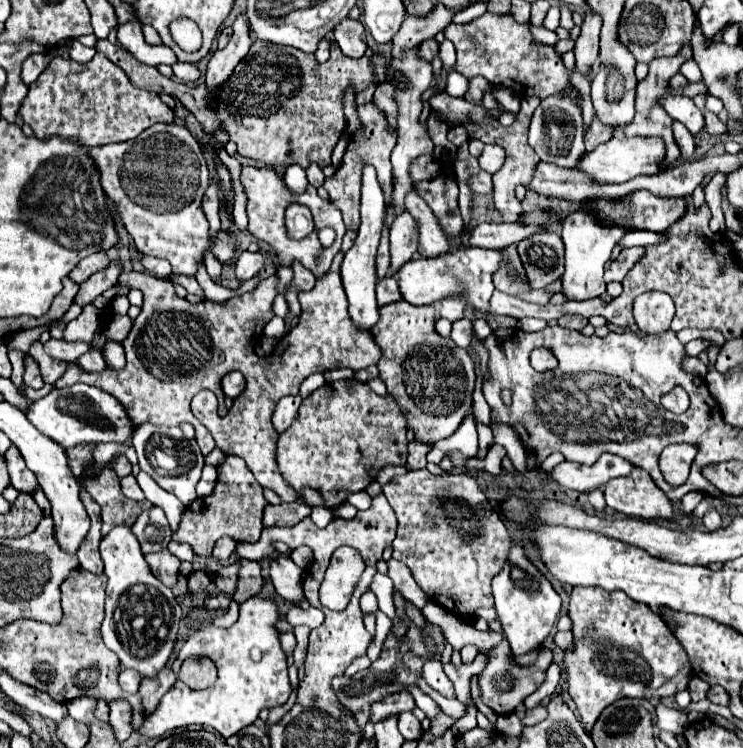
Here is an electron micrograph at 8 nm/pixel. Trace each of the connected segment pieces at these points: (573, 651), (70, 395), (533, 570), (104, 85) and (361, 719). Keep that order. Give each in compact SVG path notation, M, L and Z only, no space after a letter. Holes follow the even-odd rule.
M576 586L570 596L568 616L572 620L574 642L568 650L564 650L564 672L568 682L568 694L576 702L578 712L582 716L582 724L588 732L598 720L600 712L620 698L652 698L652 696L666 698L674 696L676 692L688 686L692 678L690 660L686 658L684 648L676 642L676 636L666 626L666 622L658 614L652 614L648 606L634 602L620 590L606 592L604 588L598 586L590 588ZM644 660L650 666L650 670L644 670Z
M74 384L66 388L54 388L44 398L30 404L26 410L26 418L48 438L52 438L56 444L70 448L80 442L128 442L130 434L134 432L134 426L130 426L130 420L126 418L126 412L122 410L122 404L114 400L110 394L96 386L88 384Z
M514 544L510 548L502 570L492 578L492 592L496 600L494 608L502 622L504 636L512 646L512 652L516 656L522 656L532 650L538 650L558 620L562 600L552 588L550 580L530 562L520 544Z
M96 54L86 64L64 60L60 56L52 58L38 80L30 84L18 114L38 138L58 134L62 138L80 140L88 148L132 140L156 122L174 120L174 112L158 94L134 88L124 70L112 64L104 54Z
M408 622L408 634L402 640L396 640L392 634L388 634L380 658L376 662L372 662L372 666L368 670L364 670L360 674L354 674L350 678L348 676L338 676L338 678L332 680L332 688L334 688L340 704L354 714L358 730L364 730L364 726L368 722L370 702L378 702L378 698L394 694L394 692L406 688L408 684L416 684L416 680L422 676L422 664L426 662L426 658L430 658L430 654L426 650L426 644L422 642L422 634L430 634L436 640L438 654L440 654L442 652L442 640L444 640L442 630L434 624L426 624L426 630L420 632L420 630L414 630L414 626L410 626L410 622Z

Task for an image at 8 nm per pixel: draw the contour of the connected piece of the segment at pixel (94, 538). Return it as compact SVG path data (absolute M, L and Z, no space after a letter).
M84 494L84 504L86 504L86 510L90 514L90 520L92 520L92 526L84 538L84 542L80 544L78 548L78 560L80 560L80 566L92 574L102 574L104 566L102 566L102 558L100 558L100 552L98 552L98 544L102 540L102 532L100 532L100 510L96 510L96 502Z

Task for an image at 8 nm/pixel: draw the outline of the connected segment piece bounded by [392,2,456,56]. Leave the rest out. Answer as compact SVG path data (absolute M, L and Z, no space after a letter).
M436 2L434 8L426 16L406 16L404 24L394 36L392 56L398 56L402 50L406 50L406 46L412 46L414 42L420 44L428 38L434 38L452 22L454 14L456 12L446 8L442 2Z

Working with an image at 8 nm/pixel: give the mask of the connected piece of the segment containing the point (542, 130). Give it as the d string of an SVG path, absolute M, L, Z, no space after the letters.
M558 94L542 100L538 110L534 112L528 144L544 162L552 162L556 166L574 168L584 154L584 132L582 132L582 112L580 106L574 106L574 98L558 98Z

